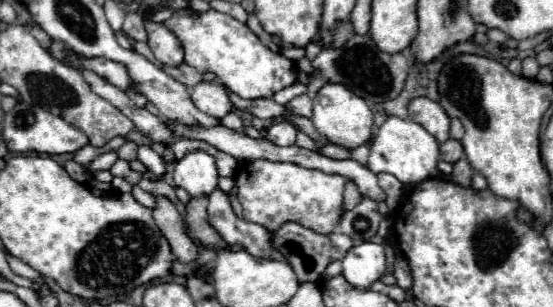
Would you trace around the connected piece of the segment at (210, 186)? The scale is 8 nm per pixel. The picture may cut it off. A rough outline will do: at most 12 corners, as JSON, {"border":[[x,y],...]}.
{"border":[[188,152],[174,184],[190,198],[210,196],[218,170],[206,152]]}

